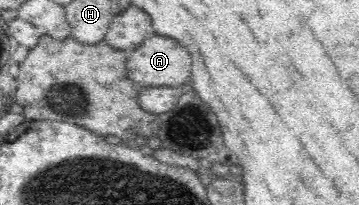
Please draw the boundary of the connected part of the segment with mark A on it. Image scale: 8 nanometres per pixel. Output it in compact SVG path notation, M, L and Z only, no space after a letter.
M149 35L129 57L127 71L129 71L127 73L129 79L143 83L143 85L139 85L141 88L148 86L182 86L189 79L189 73L191 73L191 57L189 57L187 49L183 45L179 45L174 39Z

